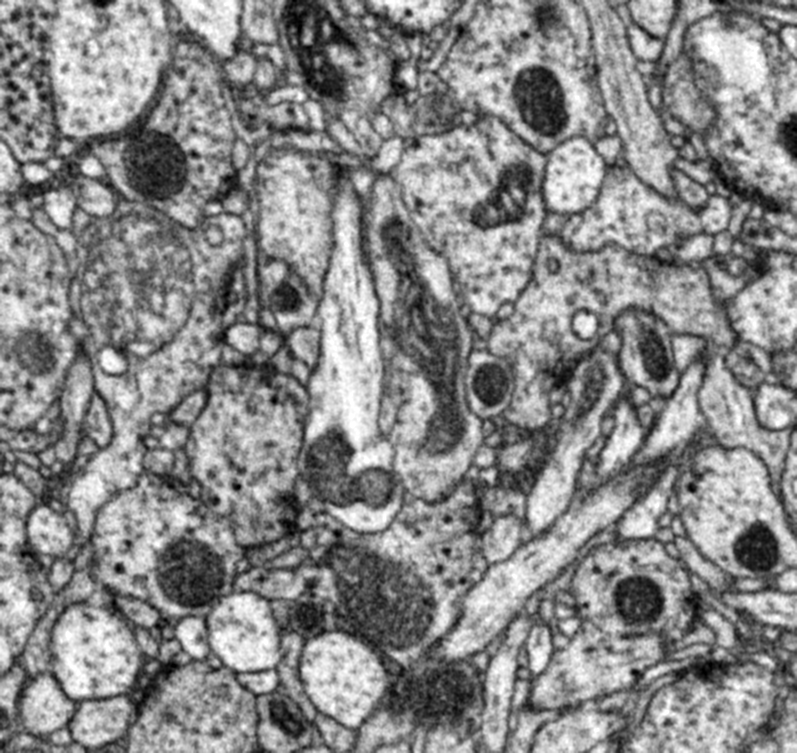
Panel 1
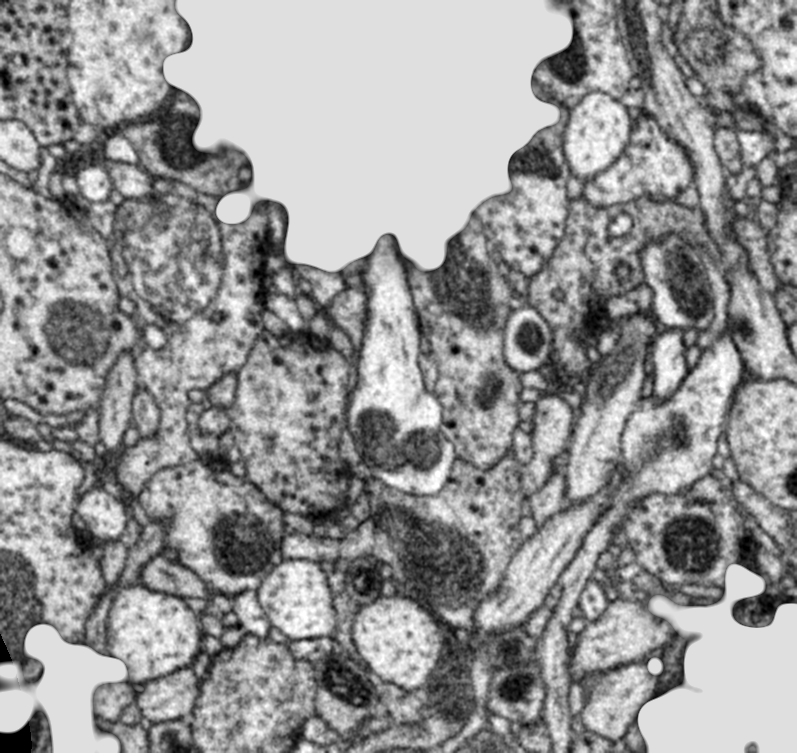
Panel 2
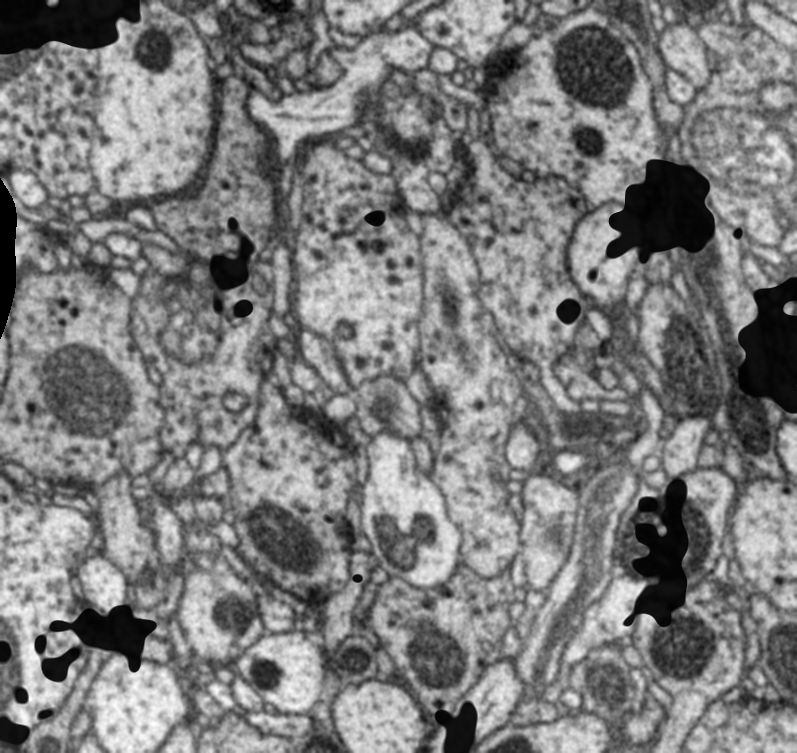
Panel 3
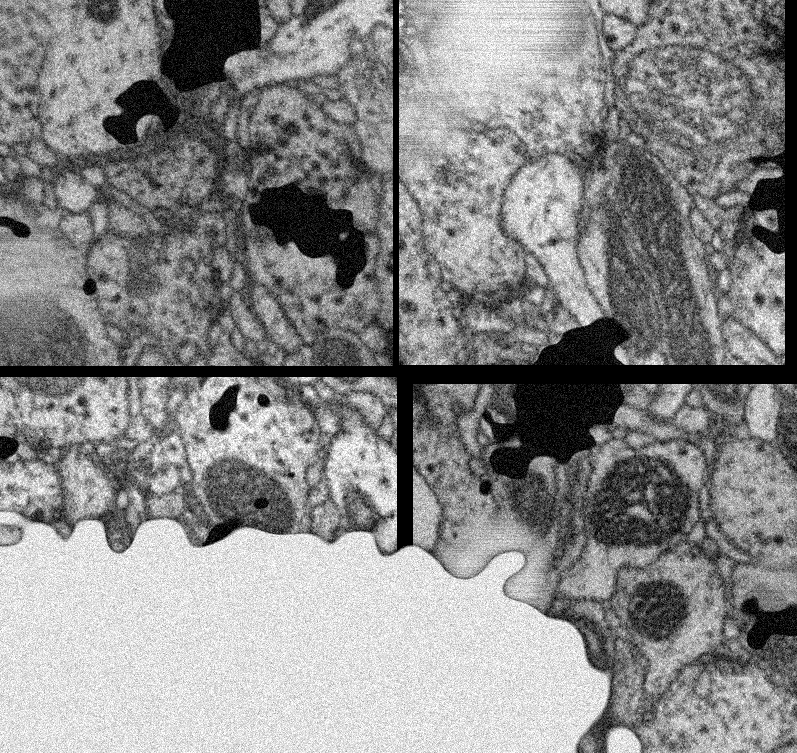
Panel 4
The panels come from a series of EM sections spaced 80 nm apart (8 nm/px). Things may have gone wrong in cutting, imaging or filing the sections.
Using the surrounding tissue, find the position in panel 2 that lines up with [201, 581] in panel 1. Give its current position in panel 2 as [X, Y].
[252, 551]

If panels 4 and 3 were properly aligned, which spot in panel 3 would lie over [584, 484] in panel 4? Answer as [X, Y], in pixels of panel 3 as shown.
[611, 520]

